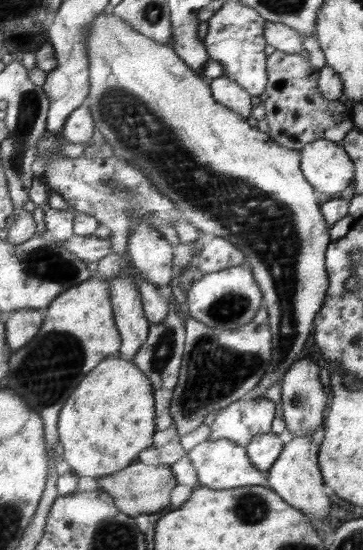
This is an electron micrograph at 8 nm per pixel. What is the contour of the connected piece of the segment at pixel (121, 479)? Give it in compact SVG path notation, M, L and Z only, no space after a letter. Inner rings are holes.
M137 460L122 471L115 471L113 474L95 479L99 489L114 497L114 503L119 509L135 517L143 513L150 515L169 506L169 494L175 486L174 472L171 472L171 469L167 464L143 464Z

